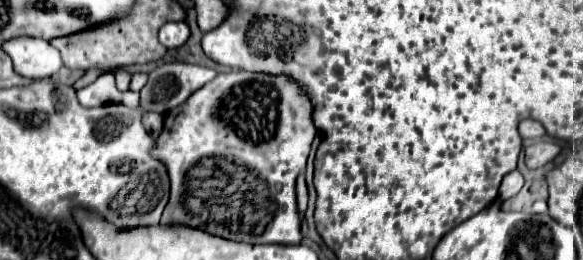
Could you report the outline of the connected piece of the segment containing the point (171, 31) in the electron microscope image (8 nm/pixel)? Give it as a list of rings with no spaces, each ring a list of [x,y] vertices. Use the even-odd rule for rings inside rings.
[[[171,21],[171,23],[167,23],[167,25],[161,27],[159,41],[165,47],[175,49],[175,47],[181,47],[189,39],[189,35],[191,35],[191,29],[189,29],[189,25],[185,21],[175,21],[175,23]]]

